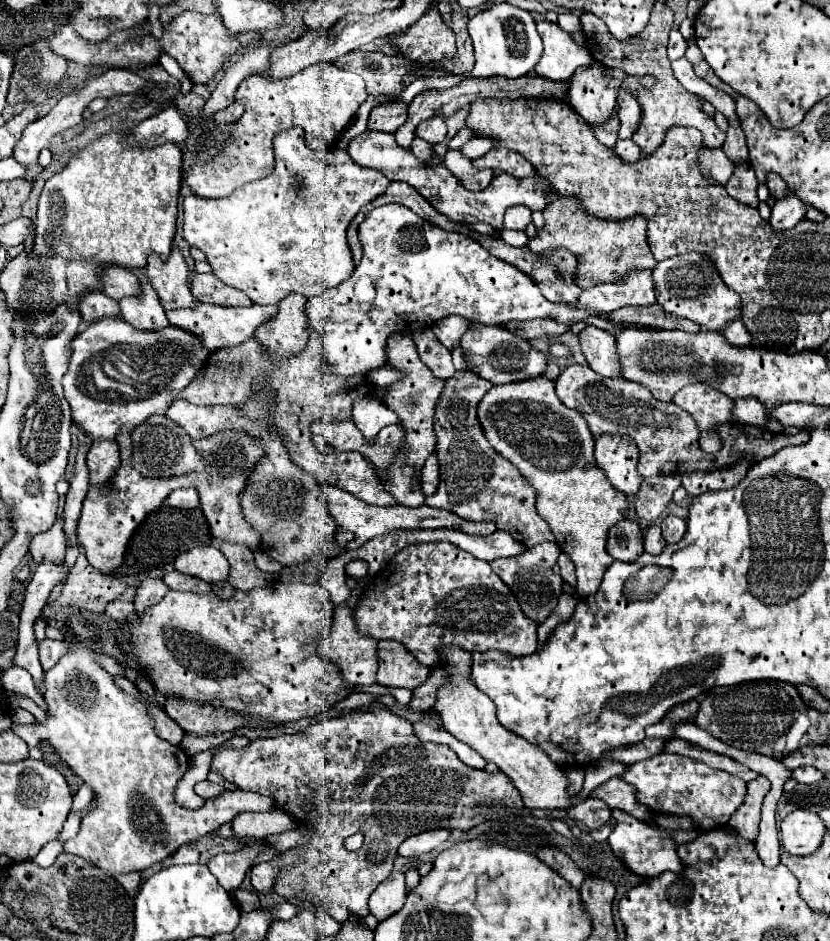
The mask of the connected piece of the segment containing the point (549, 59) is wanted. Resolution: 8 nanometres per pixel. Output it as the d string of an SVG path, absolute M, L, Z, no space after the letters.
M537 21L537 31L543 39L543 55L535 65L535 73L539 77L567 81L573 77L577 67L591 63L591 53L577 45L575 39L557 23Z

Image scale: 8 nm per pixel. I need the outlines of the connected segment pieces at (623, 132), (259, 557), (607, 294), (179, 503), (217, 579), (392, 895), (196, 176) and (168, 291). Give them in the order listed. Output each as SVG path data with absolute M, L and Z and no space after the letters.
M619 89L619 97L617 97L617 115L621 121L619 127L619 139L629 139L633 135L633 131L637 129L639 121L641 121L641 107L637 103L637 99L627 91L627 89Z
M255 553L255 565L261 571L267 571L267 573L279 573L283 569L283 565L277 563L277 561L273 561L267 553Z
M631 269L623 281L599 283L581 293L577 307L611 313L627 305L651 305L655 303L655 289L649 269Z
M177 489L169 493L167 503L177 509L195 509L199 505L199 495L195 489Z
M213 545L195 547L195 549L181 553L175 559L175 569L185 575L199 577L211 585L227 581L227 577L229 577L229 561Z
M393 871L379 887L371 893L369 897L369 909L371 913L383 921L397 913L407 897L407 887L405 887L405 875L399 871Z
M315 63L285 79L253 75L239 85L235 99L245 105L245 113L231 123L231 133L211 161L199 161L185 171L183 181L199 197L227 197L237 187L273 173L273 137L287 127L303 127L309 147L333 149L337 137L351 125L359 105L367 99L363 77L339 69L335 63Z
M179 247L171 249L171 255L165 261L157 253L149 255L145 275L149 281L153 281L153 287L157 289L165 309L195 305L187 285L187 273L189 269Z

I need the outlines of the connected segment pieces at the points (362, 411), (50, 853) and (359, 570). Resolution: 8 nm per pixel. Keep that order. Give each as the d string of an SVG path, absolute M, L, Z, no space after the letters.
M367 397L361 401L355 401L353 407L353 421L357 425L357 429L367 437L373 439L377 437L377 433L393 423L399 423L399 415L395 411L391 411L389 407L385 407L385 403L381 403L375 397Z
M57 840L44 845L41 851L32 859L34 863L42 868L53 865L57 856L62 852L63 844Z
M355 559L355 561L347 563L345 571L347 571L347 573L349 573L351 577L355 577L355 579L363 579L363 577L367 575L369 567L367 567L367 561L361 561L361 559Z

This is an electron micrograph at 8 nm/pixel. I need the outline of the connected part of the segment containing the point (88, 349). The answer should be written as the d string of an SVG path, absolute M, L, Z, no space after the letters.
M103 317L101 321L91 323L83 333L73 341L73 355L67 373L63 375L63 391L73 411L73 423L85 429L91 439L97 437L115 437L119 429L133 429L151 415L165 415L167 409L203 369L209 351L203 347L201 339L195 333L167 325L157 331L143 331L119 317Z

